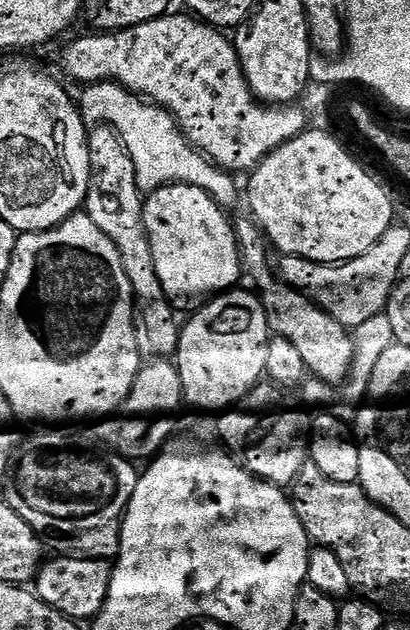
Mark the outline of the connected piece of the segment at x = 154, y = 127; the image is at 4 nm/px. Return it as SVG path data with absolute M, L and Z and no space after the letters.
M94 82L83 87L78 94L80 114L85 123L107 124L122 136L130 156L134 160L136 179L141 191L151 192L181 182L187 186L197 186L207 192L222 208L241 205L242 190L236 187L231 173L217 166L210 158L205 158L187 136L180 132L175 118L155 102L147 101L138 94L131 93L119 82Z

